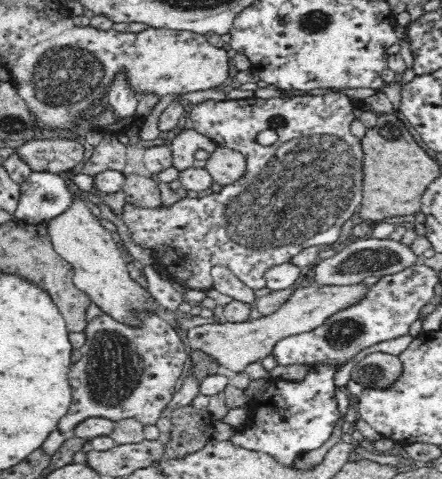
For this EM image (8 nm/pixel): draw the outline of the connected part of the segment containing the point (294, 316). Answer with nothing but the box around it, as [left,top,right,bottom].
[182,284,371,372]

